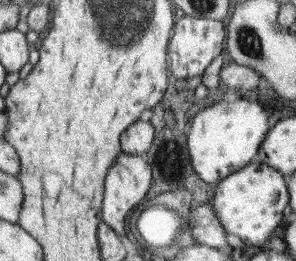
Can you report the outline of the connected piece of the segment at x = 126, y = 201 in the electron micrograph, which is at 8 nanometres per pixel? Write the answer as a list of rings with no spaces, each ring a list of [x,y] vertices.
[[[121,153],[105,178],[105,223],[125,235],[125,217],[147,195],[151,181],[151,167],[141,157]]]

